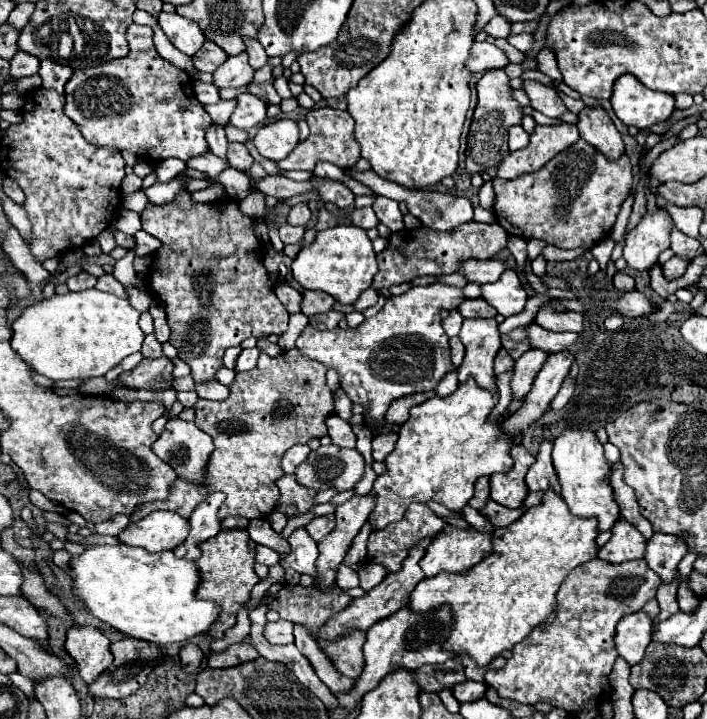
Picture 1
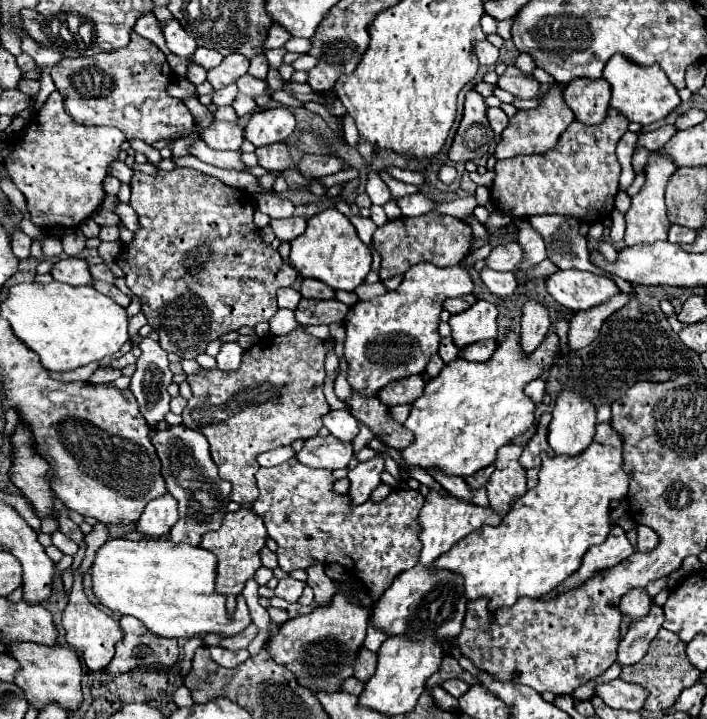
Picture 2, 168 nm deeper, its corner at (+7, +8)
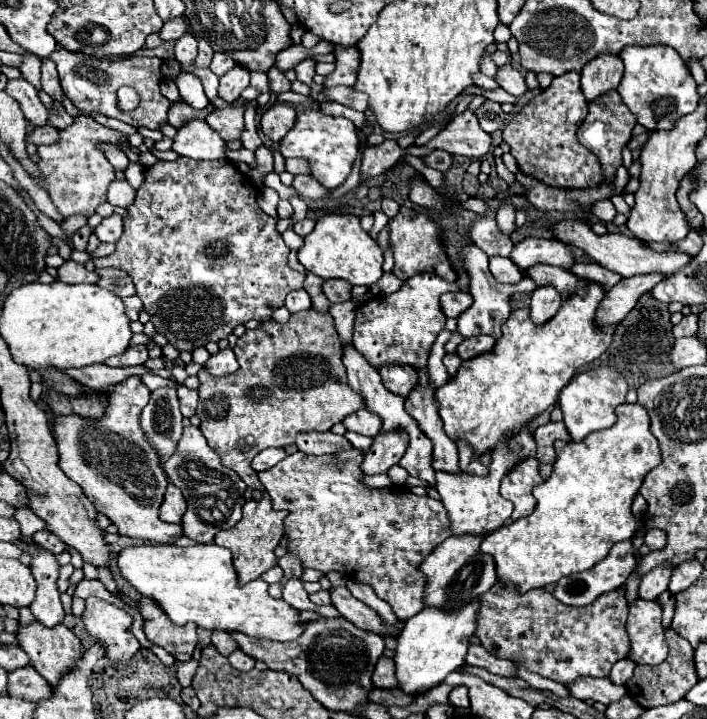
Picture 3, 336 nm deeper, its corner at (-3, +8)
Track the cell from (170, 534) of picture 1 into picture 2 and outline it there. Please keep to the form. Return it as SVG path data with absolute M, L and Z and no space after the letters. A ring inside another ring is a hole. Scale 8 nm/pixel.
M166 493L158 499L152 499L146 509L142 511L136 529L140 533L158 537L158 535L168 535L174 523L178 521L178 501Z

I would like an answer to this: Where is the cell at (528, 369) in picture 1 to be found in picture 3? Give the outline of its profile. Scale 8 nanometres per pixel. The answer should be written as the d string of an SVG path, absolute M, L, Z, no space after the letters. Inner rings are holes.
M538 287L530 297L530 319L534 325L548 323L560 309L562 301L556 289Z

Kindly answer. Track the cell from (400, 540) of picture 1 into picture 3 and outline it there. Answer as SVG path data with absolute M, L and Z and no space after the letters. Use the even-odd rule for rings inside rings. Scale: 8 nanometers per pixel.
M358 449L336 453L330 457L314 457L306 453L288 455L286 461L260 471L260 483L266 487L272 507L284 509L288 515L284 519L284 535L288 537L288 553L302 561L302 567L316 569L320 573L340 571L346 577L360 579L374 587L376 595L390 603L392 611L400 621L410 619L422 611L422 577L418 577L418 565L444 541L450 537L450 521L442 501L428 495L418 497L406 487L386 487L386 489L366 489L362 485L362 463L364 453Z

